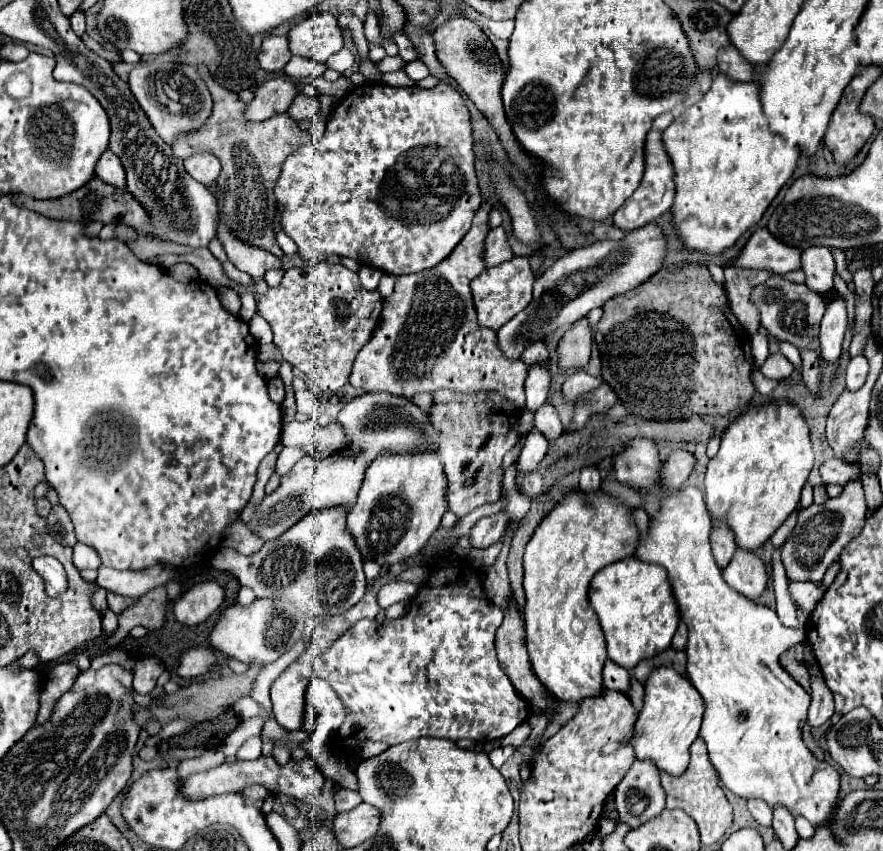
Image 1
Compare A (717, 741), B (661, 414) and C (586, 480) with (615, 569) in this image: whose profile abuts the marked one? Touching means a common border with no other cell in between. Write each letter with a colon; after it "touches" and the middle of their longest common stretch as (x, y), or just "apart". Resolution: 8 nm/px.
A: touches (668, 579)
B: apart
C: apart

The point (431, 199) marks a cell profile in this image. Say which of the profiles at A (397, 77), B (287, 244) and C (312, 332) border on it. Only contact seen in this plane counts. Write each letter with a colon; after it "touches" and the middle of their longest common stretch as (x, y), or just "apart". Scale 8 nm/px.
A: touches (397, 86)
B: touches (293, 241)
C: touches (316, 261)

